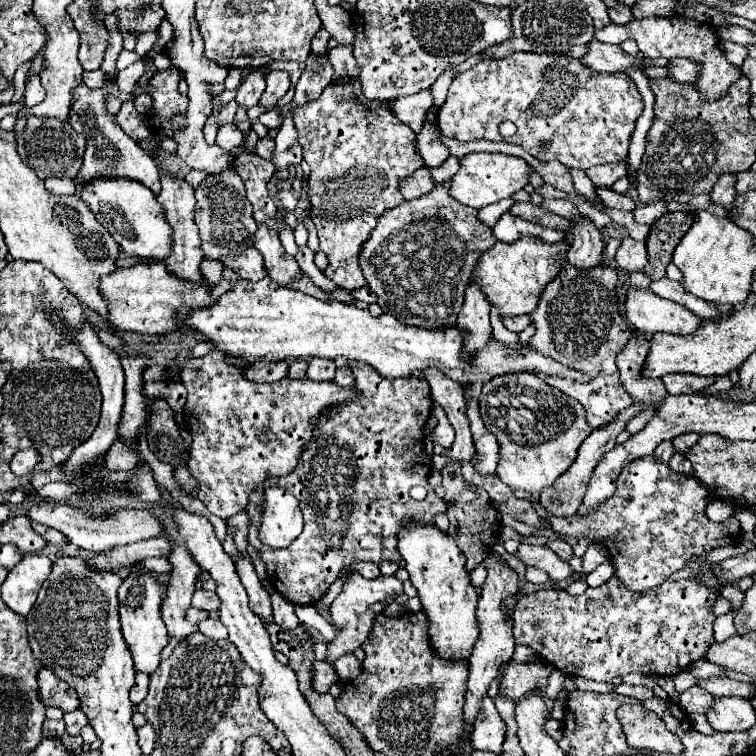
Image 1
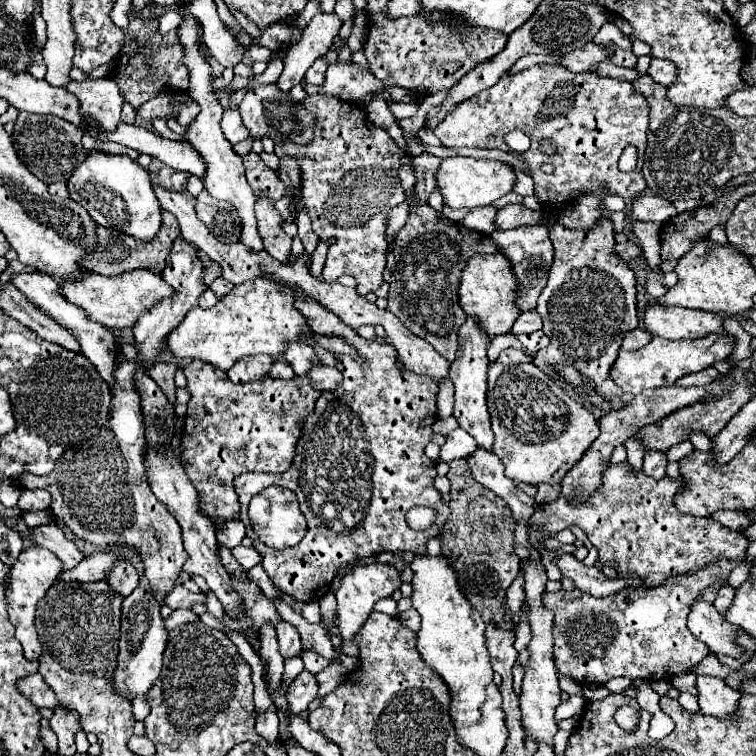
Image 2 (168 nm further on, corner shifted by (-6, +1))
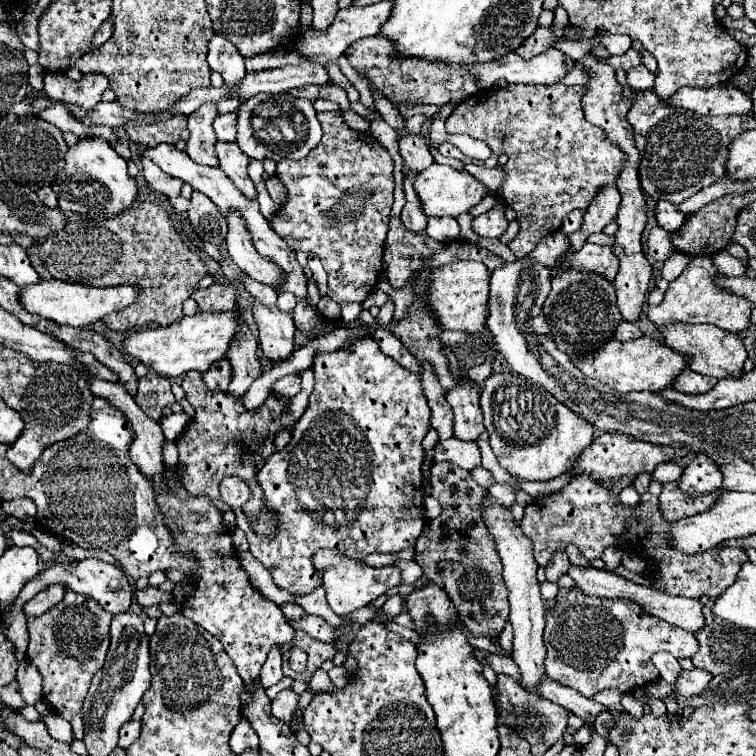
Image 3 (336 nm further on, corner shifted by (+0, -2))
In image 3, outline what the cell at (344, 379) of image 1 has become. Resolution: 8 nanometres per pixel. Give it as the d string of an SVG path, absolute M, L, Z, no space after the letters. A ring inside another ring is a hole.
M286 375L282 379L278 379L270 393L276 393L276 395L282 395L282 397L294 397L300 393L300 375Z

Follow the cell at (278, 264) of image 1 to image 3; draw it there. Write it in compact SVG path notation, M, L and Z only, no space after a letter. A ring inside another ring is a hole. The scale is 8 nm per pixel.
M216 143L216 155L220 169L232 179L232 183L242 191L244 197L256 199L256 187L248 177L248 157L238 149L238 143Z

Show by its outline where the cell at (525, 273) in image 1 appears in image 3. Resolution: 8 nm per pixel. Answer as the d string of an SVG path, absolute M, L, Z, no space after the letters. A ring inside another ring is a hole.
M454 261L452 265L434 269L430 275L432 287L428 305L434 309L442 329L464 331L468 335L486 331L488 317L488 287L490 287L490 271L480 261Z

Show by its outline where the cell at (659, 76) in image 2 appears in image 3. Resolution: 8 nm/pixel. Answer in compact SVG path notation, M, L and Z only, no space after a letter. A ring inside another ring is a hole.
M638 65L638 67L630 69L630 73L628 73L628 85L632 89L652 89L654 77L656 75L650 69L646 69L646 65Z

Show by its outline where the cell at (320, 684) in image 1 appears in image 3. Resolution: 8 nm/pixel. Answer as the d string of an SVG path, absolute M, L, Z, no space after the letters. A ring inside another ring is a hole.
M284 689L278 693L278 697L272 701L272 715L276 719L280 719L282 723L290 723L292 721L292 713L298 707L298 693L294 693L292 689Z

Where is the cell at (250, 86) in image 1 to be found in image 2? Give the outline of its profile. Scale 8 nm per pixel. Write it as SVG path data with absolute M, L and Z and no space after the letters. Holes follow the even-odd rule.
M262 84L256 88L250 88L244 96L244 100L238 106L244 126L250 132L250 138L262 140L262 138L272 138L274 144L280 142L292 142L296 146L308 146L314 138L314 128L316 128L316 116L312 116L302 102L292 100L288 92L282 92L276 84Z

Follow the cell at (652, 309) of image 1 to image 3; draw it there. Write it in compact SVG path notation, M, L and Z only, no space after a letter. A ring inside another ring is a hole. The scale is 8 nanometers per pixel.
M668 325L666 329L658 329L664 343L672 347L674 351L690 357L690 369L696 373L704 373L716 379L724 379L728 375L740 375L742 363L748 357L746 349L736 333L726 333L724 329L718 329L716 325Z

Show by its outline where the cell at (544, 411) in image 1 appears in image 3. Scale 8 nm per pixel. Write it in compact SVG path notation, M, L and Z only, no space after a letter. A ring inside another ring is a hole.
M510 369L492 373L484 381L480 407L500 467L522 481L548 481L566 473L594 439L594 427L588 421L582 421L540 385L528 383Z

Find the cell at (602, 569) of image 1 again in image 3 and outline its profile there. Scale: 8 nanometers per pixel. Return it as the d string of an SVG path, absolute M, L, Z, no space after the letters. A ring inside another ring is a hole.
M608 547L602 555L602 561L606 563L608 569L618 569L622 565L622 551L618 551L618 547Z

